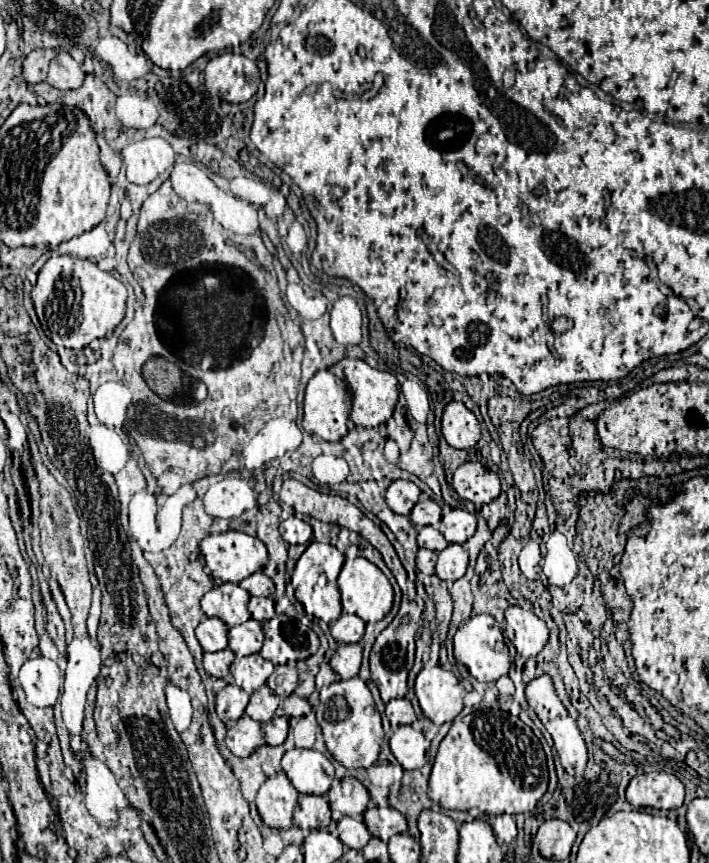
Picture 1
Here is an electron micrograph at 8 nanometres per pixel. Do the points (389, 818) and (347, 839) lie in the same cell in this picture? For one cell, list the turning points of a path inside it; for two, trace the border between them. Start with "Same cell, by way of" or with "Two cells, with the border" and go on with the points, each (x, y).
Two cells, with the border (362, 816), (364, 824), (368, 827), (368, 830), (370, 831), (371, 837)

